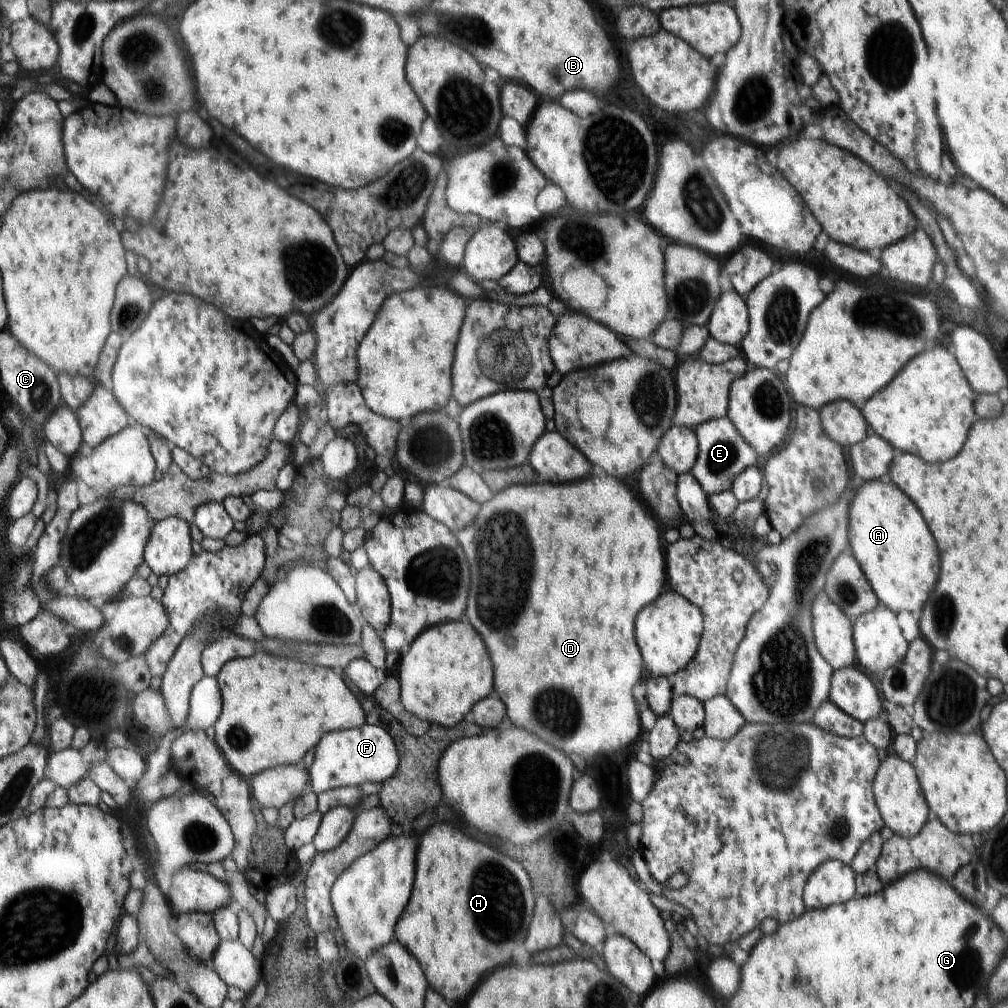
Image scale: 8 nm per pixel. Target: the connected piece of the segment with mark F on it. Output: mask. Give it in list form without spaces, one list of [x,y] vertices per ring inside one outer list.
[[[365,723],[360,728],[340,729],[324,734],[309,767],[310,788],[316,794],[339,786],[360,786],[388,781],[398,770],[400,762],[393,737],[385,727]]]

